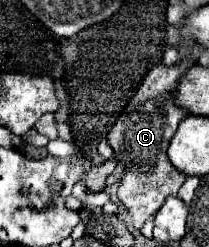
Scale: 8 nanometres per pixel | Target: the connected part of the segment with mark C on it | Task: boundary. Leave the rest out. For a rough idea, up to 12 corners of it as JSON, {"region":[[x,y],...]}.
{"region":[[193,64],[155,66],[107,134],[117,196],[141,230],[185,174],[167,146],[187,116],[171,88]]}

